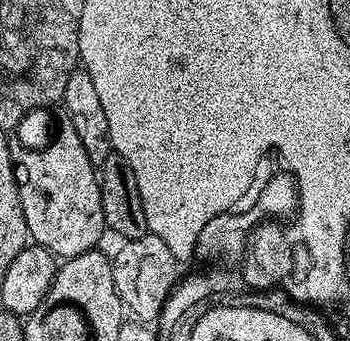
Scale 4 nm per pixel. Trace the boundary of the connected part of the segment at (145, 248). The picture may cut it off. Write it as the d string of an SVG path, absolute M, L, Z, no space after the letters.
M146 234L139 239L129 239L122 244L116 255L111 259L111 268L113 269L113 285L119 294L119 300L123 302L126 314L132 320L148 325L154 324L158 320L159 314L162 313L162 307L166 303L166 299L171 295L181 276L177 273L177 260L173 257L173 253L169 253L165 241L161 241L161 237L153 234Z

